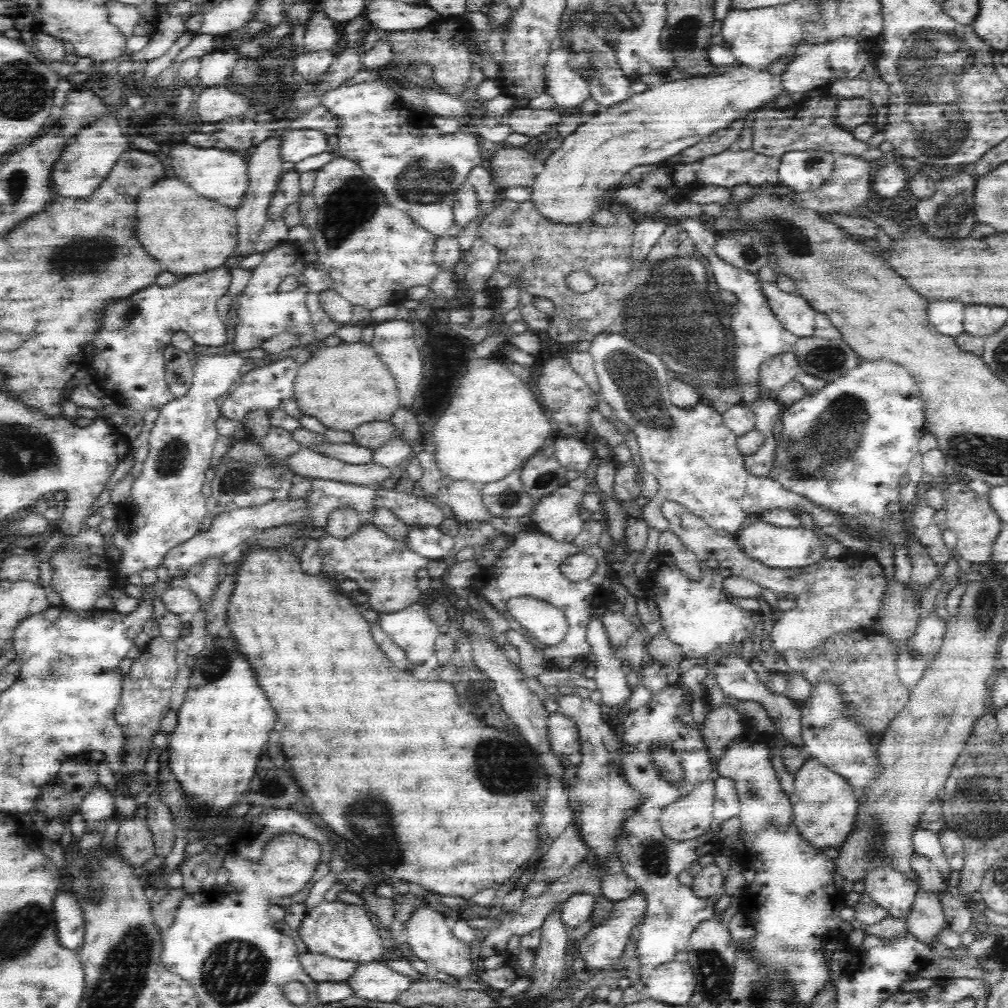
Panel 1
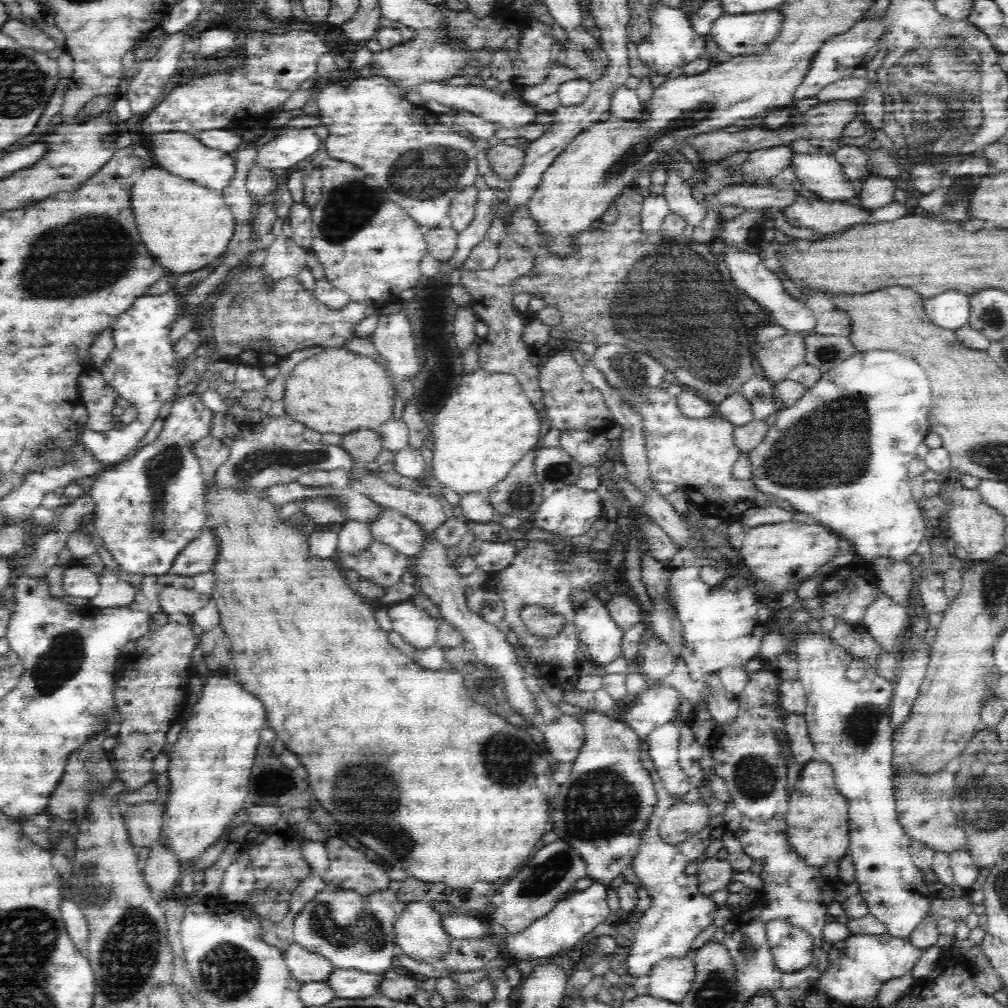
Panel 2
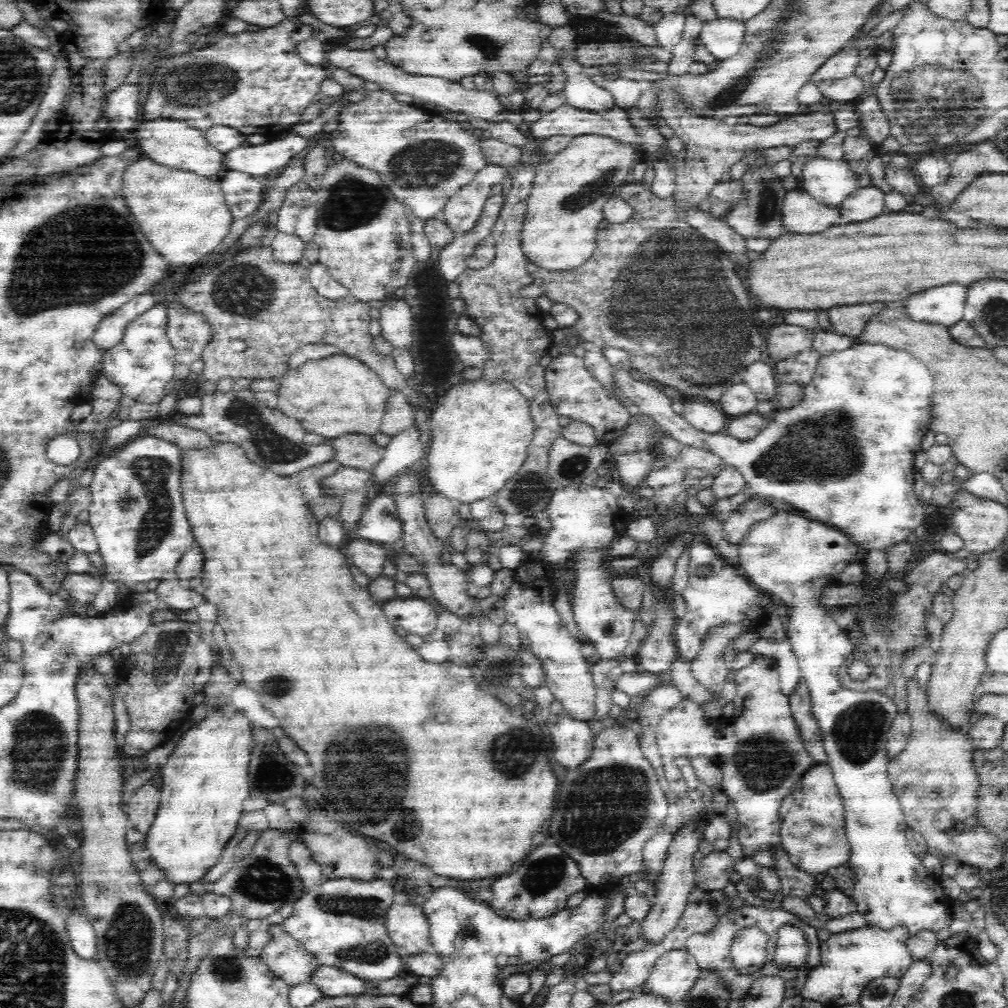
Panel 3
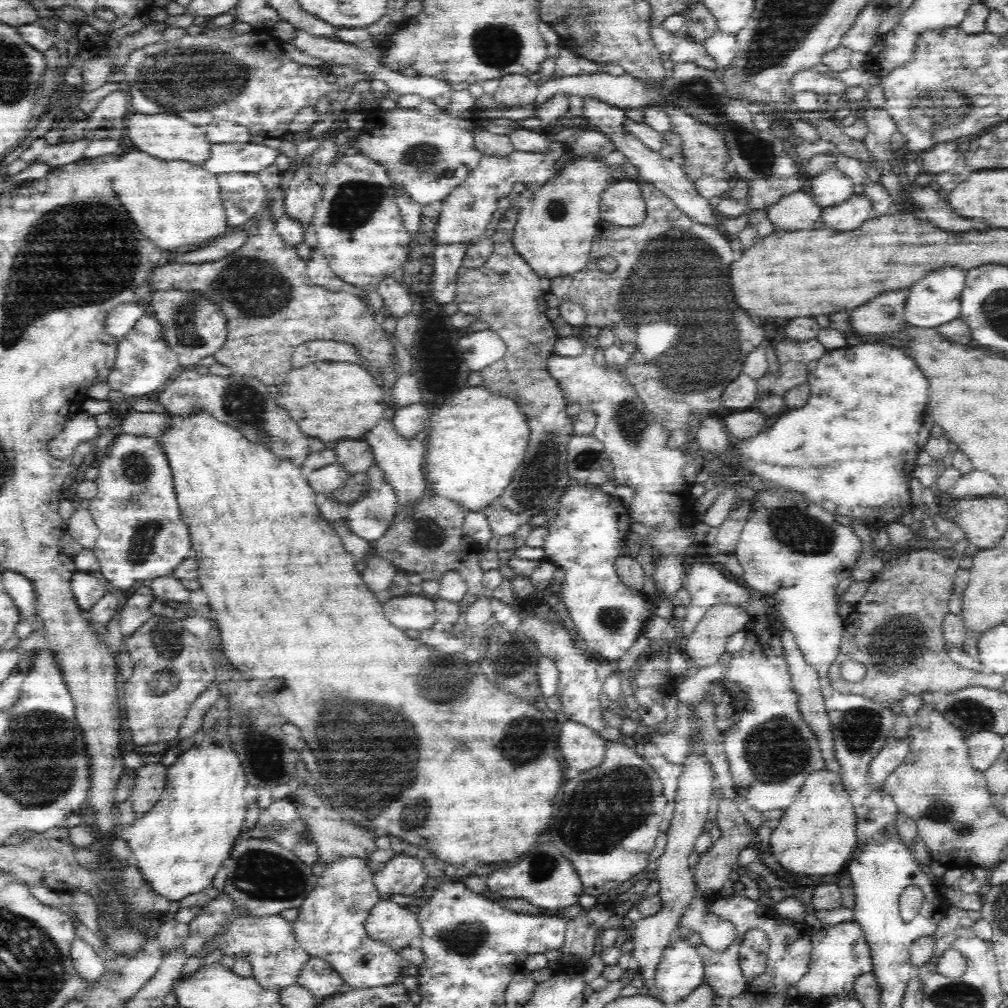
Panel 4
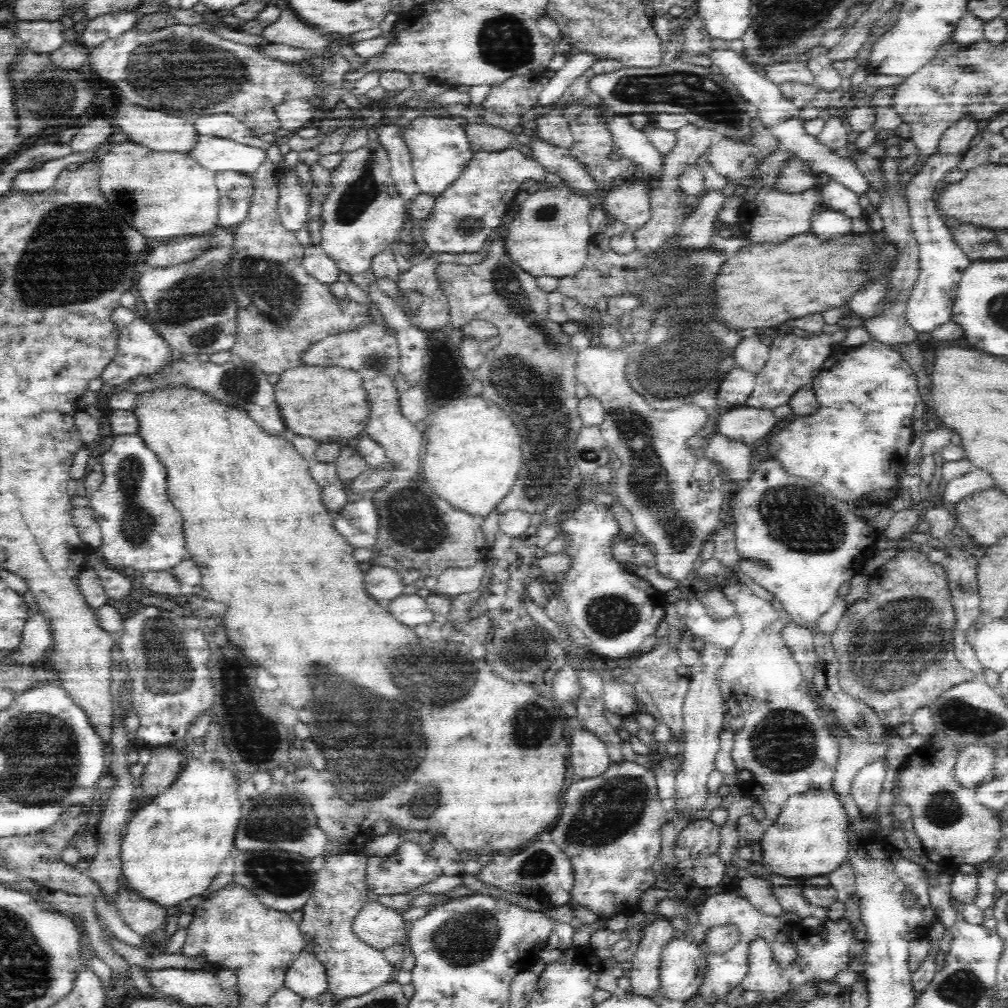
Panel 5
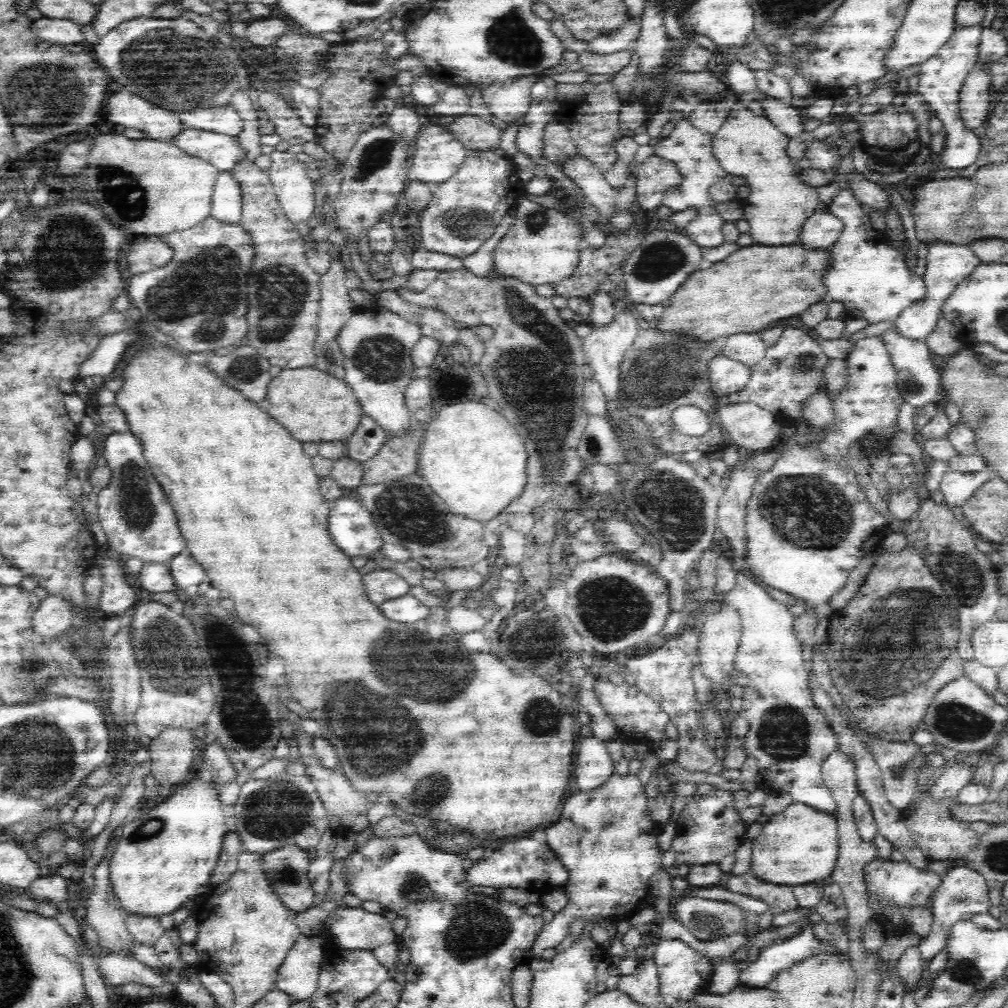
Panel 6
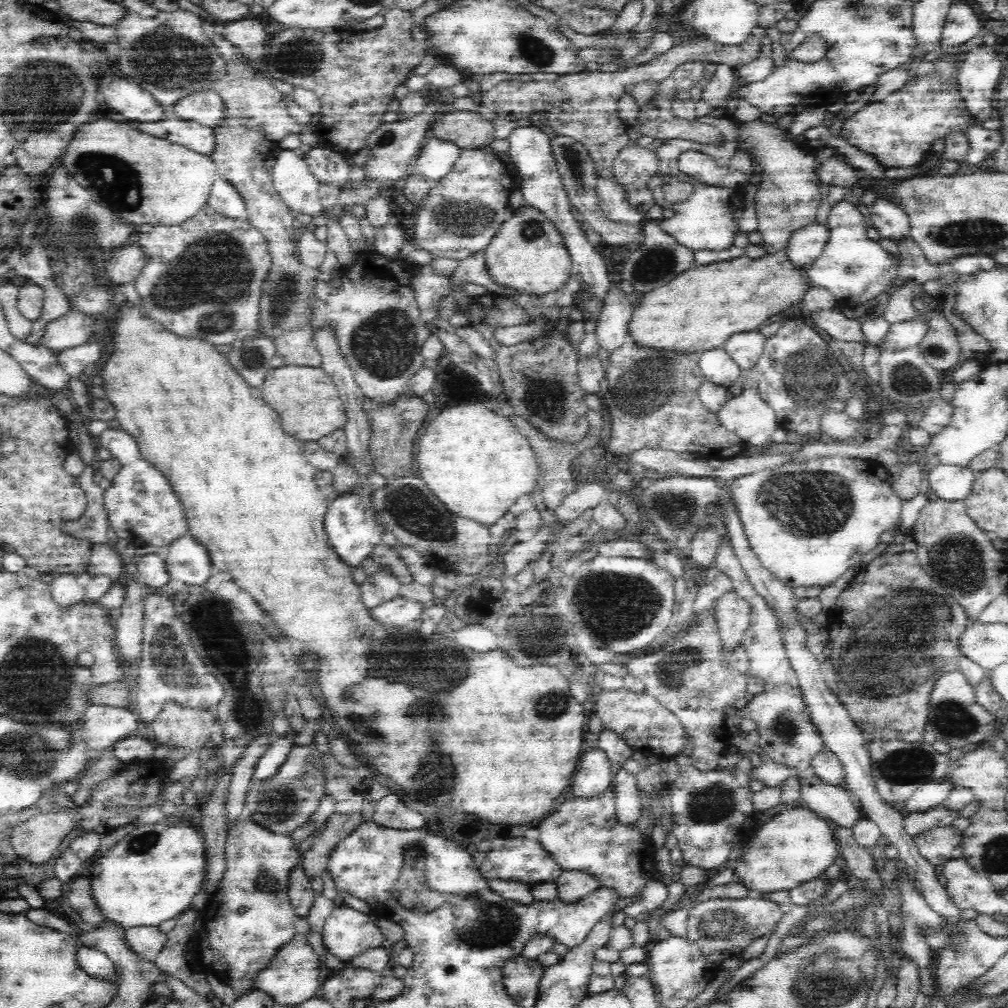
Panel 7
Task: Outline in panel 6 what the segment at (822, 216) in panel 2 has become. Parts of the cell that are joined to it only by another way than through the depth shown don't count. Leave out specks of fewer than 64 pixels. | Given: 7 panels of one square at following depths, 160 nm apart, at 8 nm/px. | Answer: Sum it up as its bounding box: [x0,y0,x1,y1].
[712,102,819,247]

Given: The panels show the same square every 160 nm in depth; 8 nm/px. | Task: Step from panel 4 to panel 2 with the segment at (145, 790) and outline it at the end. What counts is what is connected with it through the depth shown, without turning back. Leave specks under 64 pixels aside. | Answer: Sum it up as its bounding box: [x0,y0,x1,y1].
[123,802,162,852]

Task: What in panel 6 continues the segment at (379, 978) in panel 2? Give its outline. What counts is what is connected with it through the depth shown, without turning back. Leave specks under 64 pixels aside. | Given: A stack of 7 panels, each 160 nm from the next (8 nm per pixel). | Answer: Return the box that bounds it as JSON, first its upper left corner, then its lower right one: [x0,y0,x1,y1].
[275,934,326,1003]

